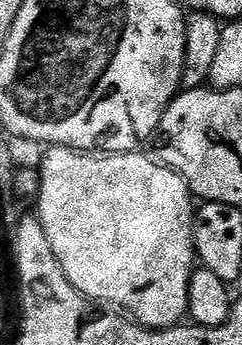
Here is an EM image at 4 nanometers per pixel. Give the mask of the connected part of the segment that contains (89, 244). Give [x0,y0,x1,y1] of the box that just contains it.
[35,146,195,329]

